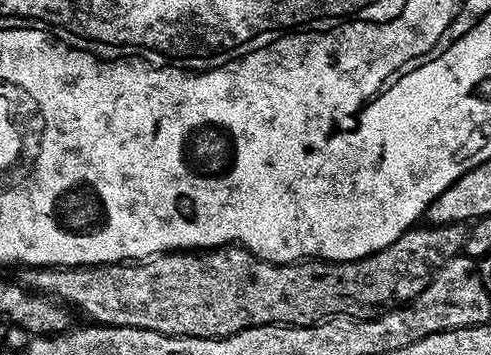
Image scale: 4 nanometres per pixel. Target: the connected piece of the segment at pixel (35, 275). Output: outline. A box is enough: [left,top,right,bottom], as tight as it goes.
[19,225,469,339]

